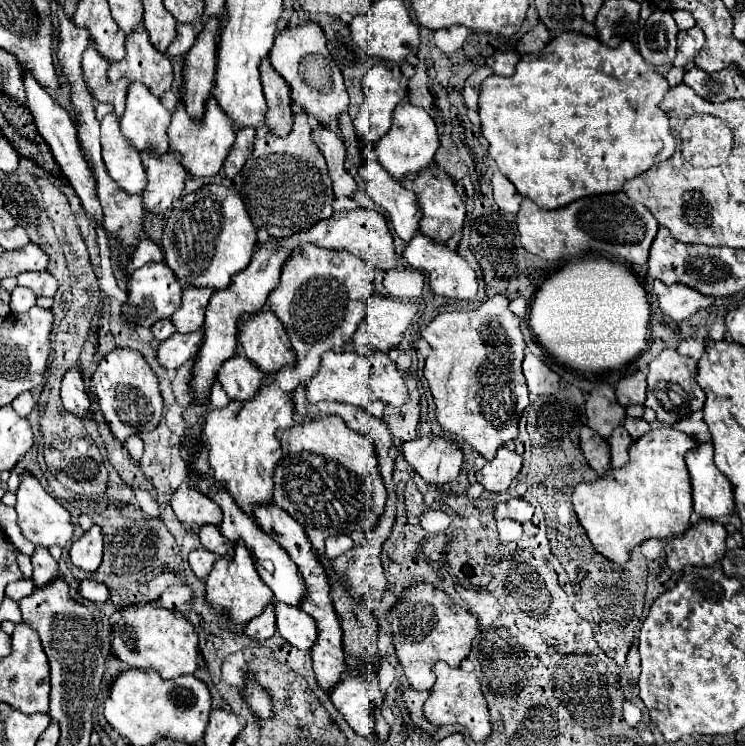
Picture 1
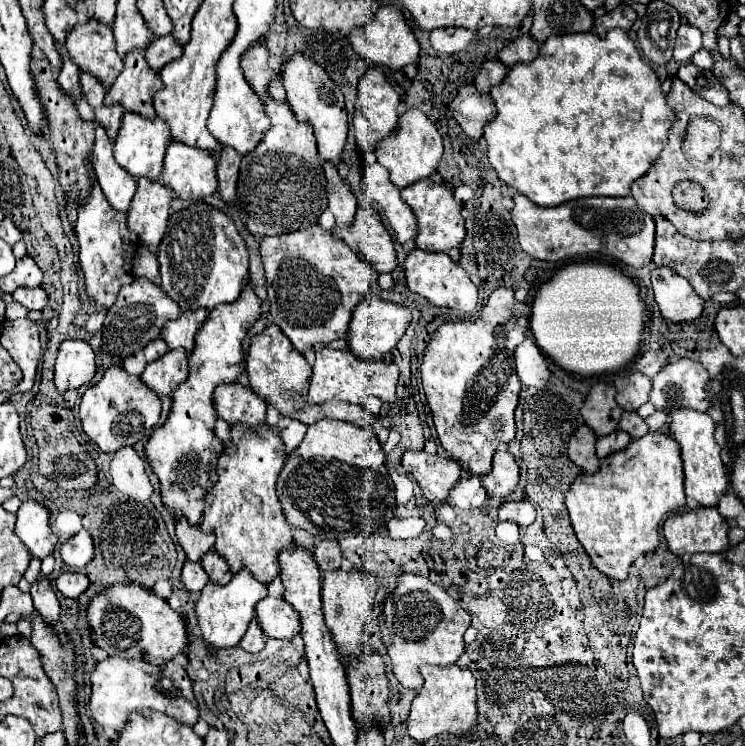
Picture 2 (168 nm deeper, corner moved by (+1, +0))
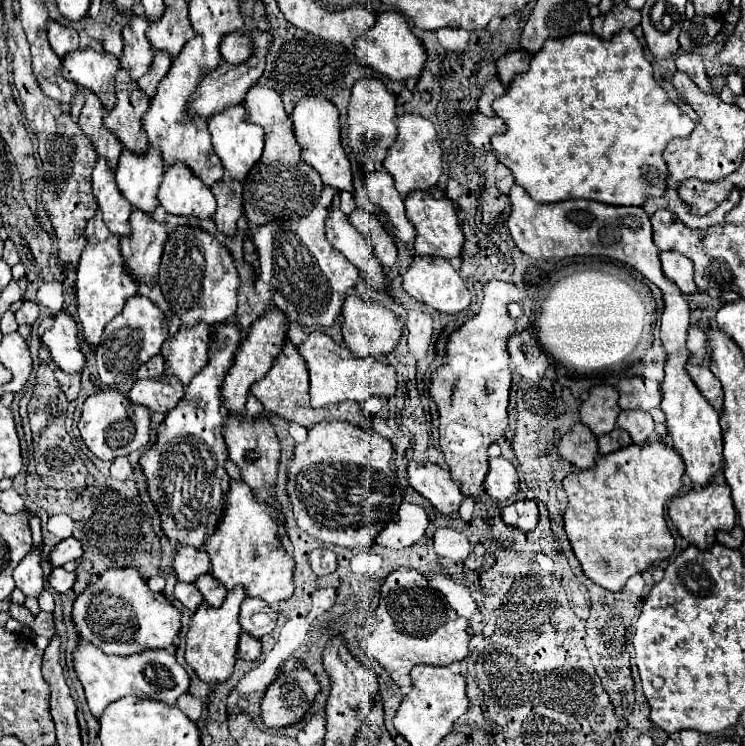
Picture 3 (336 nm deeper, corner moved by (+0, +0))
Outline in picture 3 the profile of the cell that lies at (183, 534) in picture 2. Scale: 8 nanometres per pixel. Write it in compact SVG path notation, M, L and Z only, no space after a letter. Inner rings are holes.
M179 547L175 561L173 561L173 569L175 569L177 581L195 583L195 579L201 577L203 573L207 573L211 569L211 565L209 565L209 557L207 557L205 549Z

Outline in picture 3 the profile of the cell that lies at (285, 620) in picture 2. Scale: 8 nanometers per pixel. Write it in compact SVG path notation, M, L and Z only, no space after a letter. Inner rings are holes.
M247 597L241 603L239 625L245 633L259 639L263 635L269 635L275 629L275 621L277 621L277 609L265 605L263 599Z

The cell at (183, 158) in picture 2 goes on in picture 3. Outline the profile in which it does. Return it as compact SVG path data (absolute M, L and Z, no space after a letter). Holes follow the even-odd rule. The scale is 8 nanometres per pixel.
M175 163L165 171L157 199L171 215L209 219L215 213L215 197L211 189L181 163Z

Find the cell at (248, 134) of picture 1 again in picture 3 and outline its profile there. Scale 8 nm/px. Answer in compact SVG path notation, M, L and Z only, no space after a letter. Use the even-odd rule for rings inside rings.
M219 181L211 187L211 191L217 199L217 211L213 215L217 231L221 231L227 237L233 237L237 233L237 219L243 215L241 183L239 181Z

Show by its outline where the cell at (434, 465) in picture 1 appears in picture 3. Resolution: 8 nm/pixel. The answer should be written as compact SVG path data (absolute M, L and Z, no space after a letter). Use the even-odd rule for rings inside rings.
M411 461L407 467L409 475L409 485L425 497L441 515L453 515L461 501L463 495L459 491L457 481L451 479L449 469L443 469L433 463L415 463Z

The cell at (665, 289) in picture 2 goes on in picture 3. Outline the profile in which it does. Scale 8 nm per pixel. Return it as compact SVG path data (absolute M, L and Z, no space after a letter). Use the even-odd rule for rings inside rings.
M663 251L659 255L663 273L667 279L671 279L675 285L679 285L683 295L691 295L697 291L695 281L693 281L693 265L687 257L675 253L675 251Z

